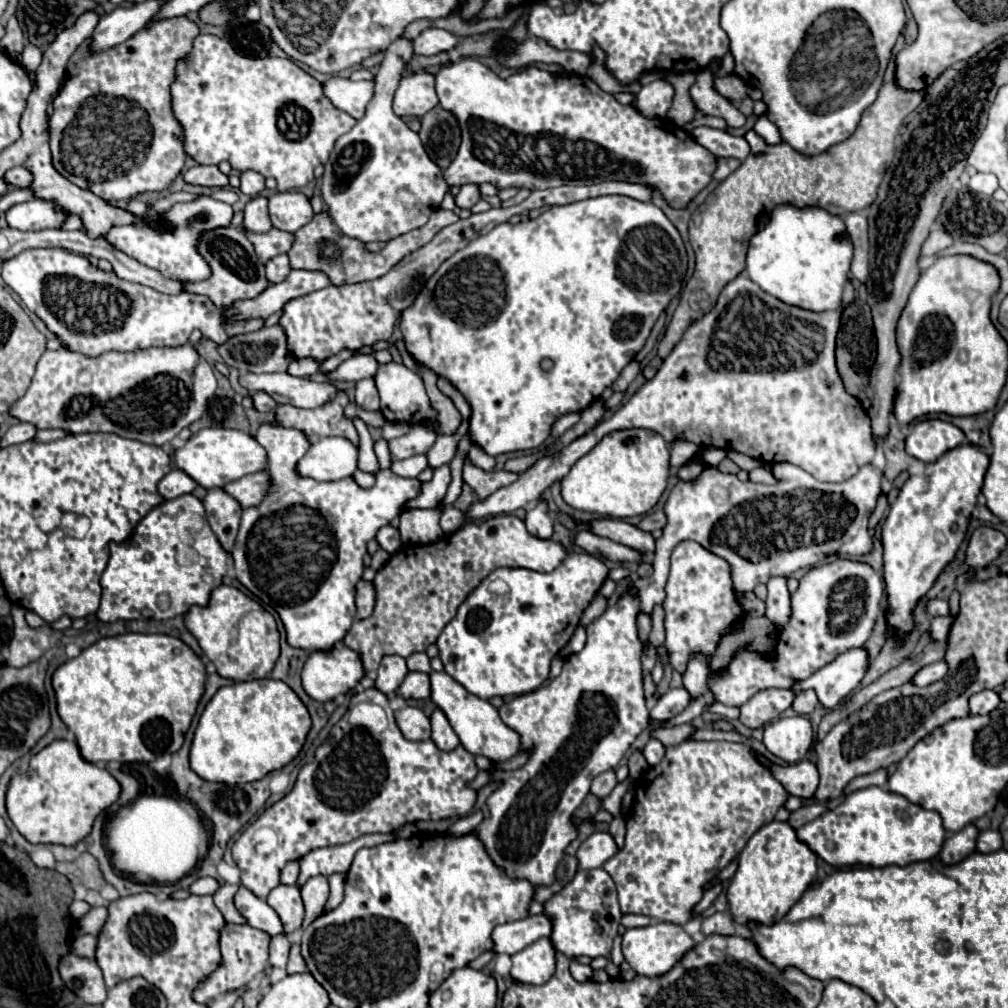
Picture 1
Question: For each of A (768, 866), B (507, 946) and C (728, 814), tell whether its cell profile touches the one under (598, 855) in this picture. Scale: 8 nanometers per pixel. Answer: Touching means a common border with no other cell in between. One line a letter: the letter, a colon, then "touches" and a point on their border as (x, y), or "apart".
A: apart
B: apart
C: touches (608, 858)

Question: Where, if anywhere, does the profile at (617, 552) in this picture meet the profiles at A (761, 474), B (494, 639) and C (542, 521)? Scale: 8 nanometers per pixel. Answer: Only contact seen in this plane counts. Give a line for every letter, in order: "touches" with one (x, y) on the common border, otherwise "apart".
A: apart
B: touches (595, 555)
C: apart

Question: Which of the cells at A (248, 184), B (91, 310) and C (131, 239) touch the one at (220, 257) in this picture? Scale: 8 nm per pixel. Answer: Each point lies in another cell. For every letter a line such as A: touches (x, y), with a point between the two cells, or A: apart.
A: apart
B: touches (209, 300)
C: touches (203, 255)

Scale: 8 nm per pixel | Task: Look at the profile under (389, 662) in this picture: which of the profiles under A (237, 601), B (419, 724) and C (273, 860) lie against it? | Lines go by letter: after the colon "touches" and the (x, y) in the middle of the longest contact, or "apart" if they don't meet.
A: apart
B: apart
C: touches (382, 692)

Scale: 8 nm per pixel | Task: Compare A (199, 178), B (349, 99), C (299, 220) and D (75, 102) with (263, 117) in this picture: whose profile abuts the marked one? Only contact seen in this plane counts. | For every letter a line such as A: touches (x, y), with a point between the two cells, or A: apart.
A: touches (208, 164)
B: touches (333, 104)
C: touches (289, 190)
D: touches (171, 97)

